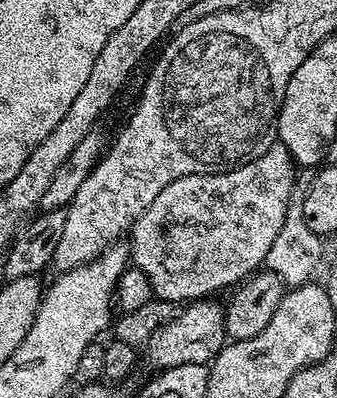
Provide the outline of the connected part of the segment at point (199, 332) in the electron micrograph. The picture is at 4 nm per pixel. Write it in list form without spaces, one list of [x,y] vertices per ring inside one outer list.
[[[191,301],[182,308],[176,319],[163,321],[145,344],[147,359],[155,369],[166,369],[177,365],[204,365],[219,354],[219,350],[228,342],[227,317],[224,308],[215,301]]]

